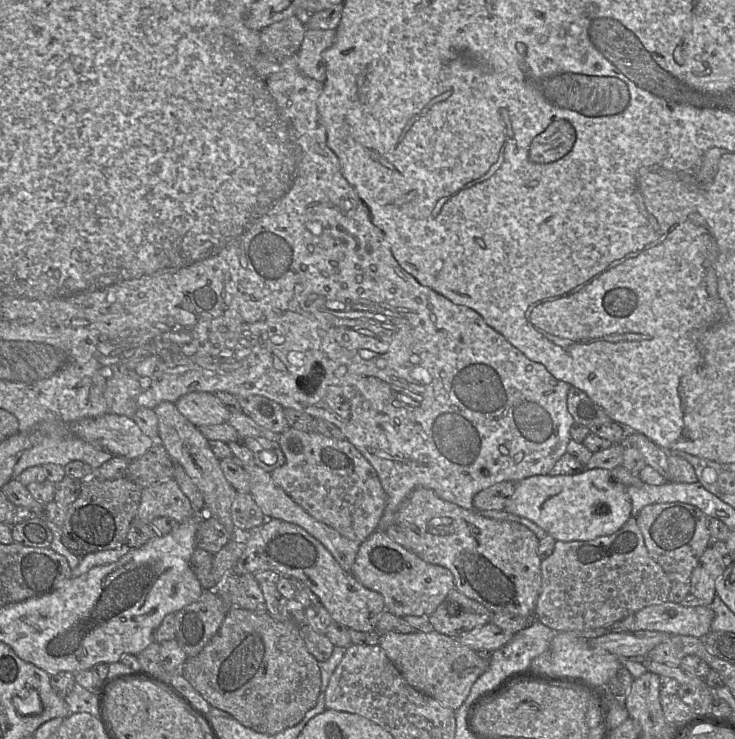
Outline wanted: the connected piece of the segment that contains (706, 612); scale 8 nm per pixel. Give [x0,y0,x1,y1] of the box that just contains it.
[580,601,715,639]

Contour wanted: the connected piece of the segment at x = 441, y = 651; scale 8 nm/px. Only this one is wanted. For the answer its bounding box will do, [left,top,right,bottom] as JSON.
[379,631,489,711]

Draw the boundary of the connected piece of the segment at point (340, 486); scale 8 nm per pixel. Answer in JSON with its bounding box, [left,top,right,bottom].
[270,427,387,544]

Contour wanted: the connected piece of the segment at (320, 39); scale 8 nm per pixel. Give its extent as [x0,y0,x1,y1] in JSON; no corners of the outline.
[297,29,335,82]

